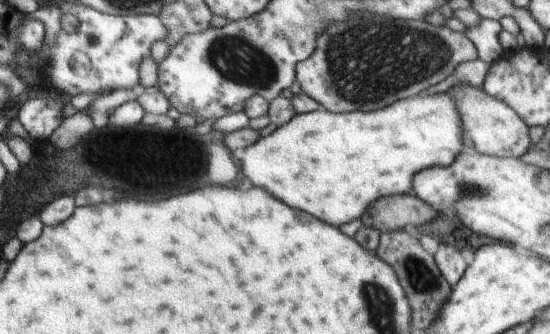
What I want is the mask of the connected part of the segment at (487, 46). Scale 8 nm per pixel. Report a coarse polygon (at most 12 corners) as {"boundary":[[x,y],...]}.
{"boundary":[[482,18],[465,37],[477,56],[494,63],[503,55],[500,20]]}

